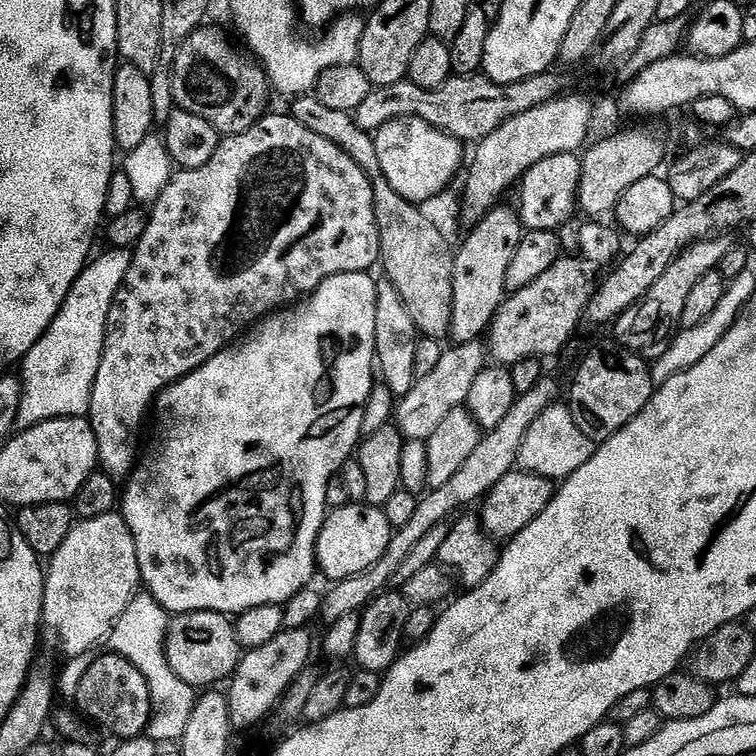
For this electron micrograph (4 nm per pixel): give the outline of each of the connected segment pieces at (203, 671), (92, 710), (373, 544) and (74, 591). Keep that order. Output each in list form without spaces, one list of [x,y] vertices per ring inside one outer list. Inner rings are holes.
[[[186,612],[177,615],[168,625],[168,661],[190,687],[208,690],[231,681],[240,664],[242,649],[236,625],[222,612]]]
[[[97,655],[97,660],[85,670],[84,677],[76,688],[75,707],[93,725],[101,724],[102,727],[109,728],[114,735],[120,736],[121,741],[135,740],[136,737],[145,735],[152,723],[150,686],[138,666],[134,666],[124,656],[107,655]]]
[[[349,502],[345,508],[329,511],[320,540],[316,544],[316,562],[321,573],[339,582],[354,574],[370,570],[388,553],[394,527],[387,520],[383,507],[369,506],[364,502]]]
[[[116,512],[93,520],[80,520],[72,527],[66,542],[62,542],[56,555],[51,557],[50,564],[52,569],[47,569],[44,581],[44,619],[47,627],[52,627],[60,635],[68,655],[84,656],[92,651],[95,653],[95,648],[111,637],[118,618],[122,618],[122,614],[142,588],[138,550],[130,526],[123,515]]]

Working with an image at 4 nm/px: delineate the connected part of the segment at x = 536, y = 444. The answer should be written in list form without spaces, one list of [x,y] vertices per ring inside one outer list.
[[[549,403],[548,408],[534,420],[534,426],[526,432],[520,451],[519,467],[525,472],[533,472],[553,482],[563,482],[574,475],[595,454],[597,445],[586,434],[574,418],[567,403]]]

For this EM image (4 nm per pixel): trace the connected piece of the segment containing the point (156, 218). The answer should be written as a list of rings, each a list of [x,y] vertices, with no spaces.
[[[290,114],[272,115],[265,115],[264,119],[259,120],[254,127],[242,134],[221,139],[214,158],[210,158],[206,166],[177,171],[172,181],[166,186],[166,190],[162,190],[160,197],[151,205],[146,234],[142,234],[142,238],[136,243],[132,252],[132,265],[126,274],[120,293],[116,296],[118,306],[113,307],[108,316],[104,357],[96,375],[96,384],[92,388],[90,423],[98,442],[98,454],[100,455],[98,464],[107,475],[113,478],[131,474],[132,467],[136,464],[136,451],[140,448],[140,431],[144,428],[144,419],[147,418],[152,403],[155,400],[157,403],[161,393],[171,388],[176,381],[183,380],[185,376],[196,371],[210,358],[217,356],[241,333],[251,329],[265,316],[270,316],[285,306],[297,303],[318,286],[322,286],[326,278],[334,274],[350,274],[351,272],[371,273],[372,267],[375,264],[377,267],[381,263],[380,235],[374,214],[372,181],[366,178],[366,174],[362,174],[362,170],[350,158],[350,154],[334,146],[334,142],[322,138],[322,134],[314,134],[314,130],[310,130]]]

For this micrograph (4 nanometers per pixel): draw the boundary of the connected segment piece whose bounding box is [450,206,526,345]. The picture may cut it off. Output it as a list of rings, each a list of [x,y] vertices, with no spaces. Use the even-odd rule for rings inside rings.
[[[504,207],[493,208],[479,223],[480,236],[484,239],[484,252],[488,256],[457,255],[454,259],[454,298],[450,336],[457,345],[481,339],[491,329],[496,311],[504,305],[508,292],[506,272],[514,262],[514,254],[518,254],[518,246],[526,231],[521,213],[517,209],[515,212],[512,208]]]

